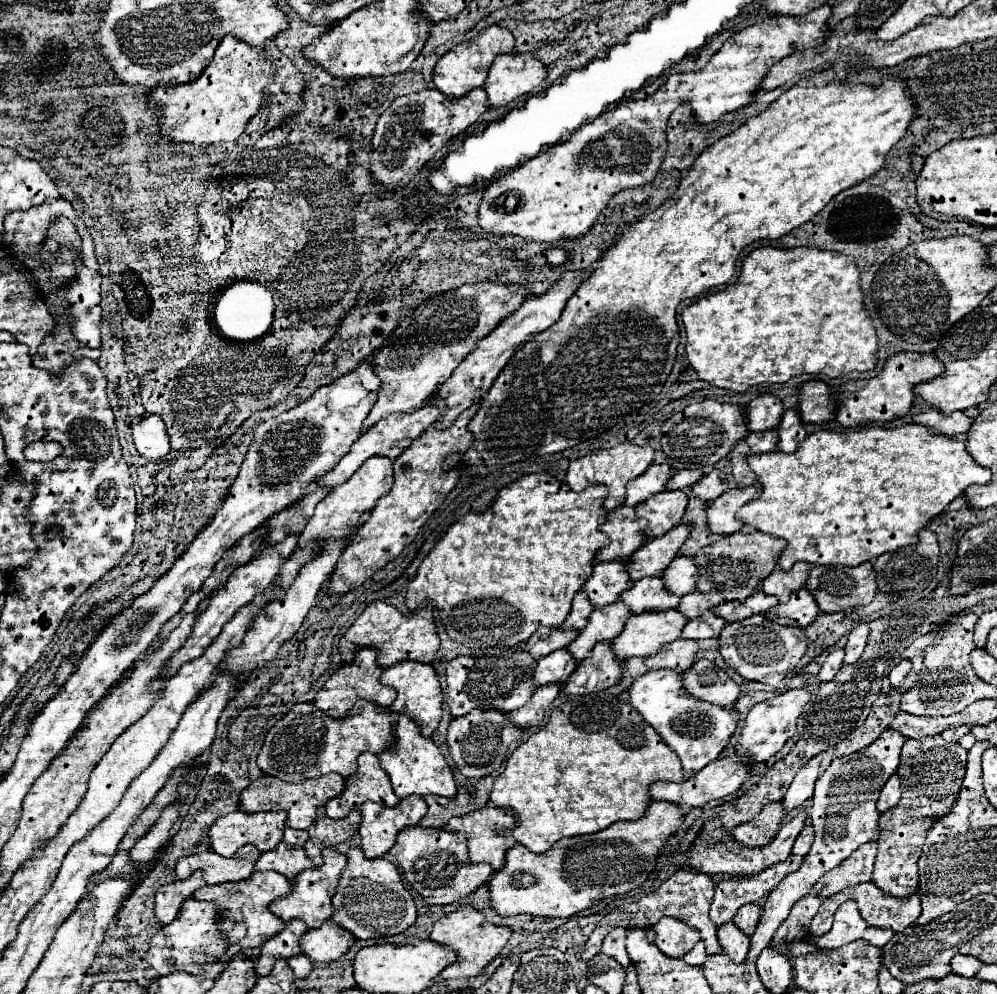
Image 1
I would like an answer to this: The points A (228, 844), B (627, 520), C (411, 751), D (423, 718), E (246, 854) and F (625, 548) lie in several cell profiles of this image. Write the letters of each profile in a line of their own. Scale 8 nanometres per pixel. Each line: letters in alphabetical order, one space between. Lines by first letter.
A
B F
C
D
E

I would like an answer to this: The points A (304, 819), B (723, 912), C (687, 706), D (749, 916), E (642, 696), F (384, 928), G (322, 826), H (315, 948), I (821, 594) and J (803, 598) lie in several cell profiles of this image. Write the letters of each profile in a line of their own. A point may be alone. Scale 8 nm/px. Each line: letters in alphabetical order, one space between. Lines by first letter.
A
B
C E
D
F
G
H
I
J

